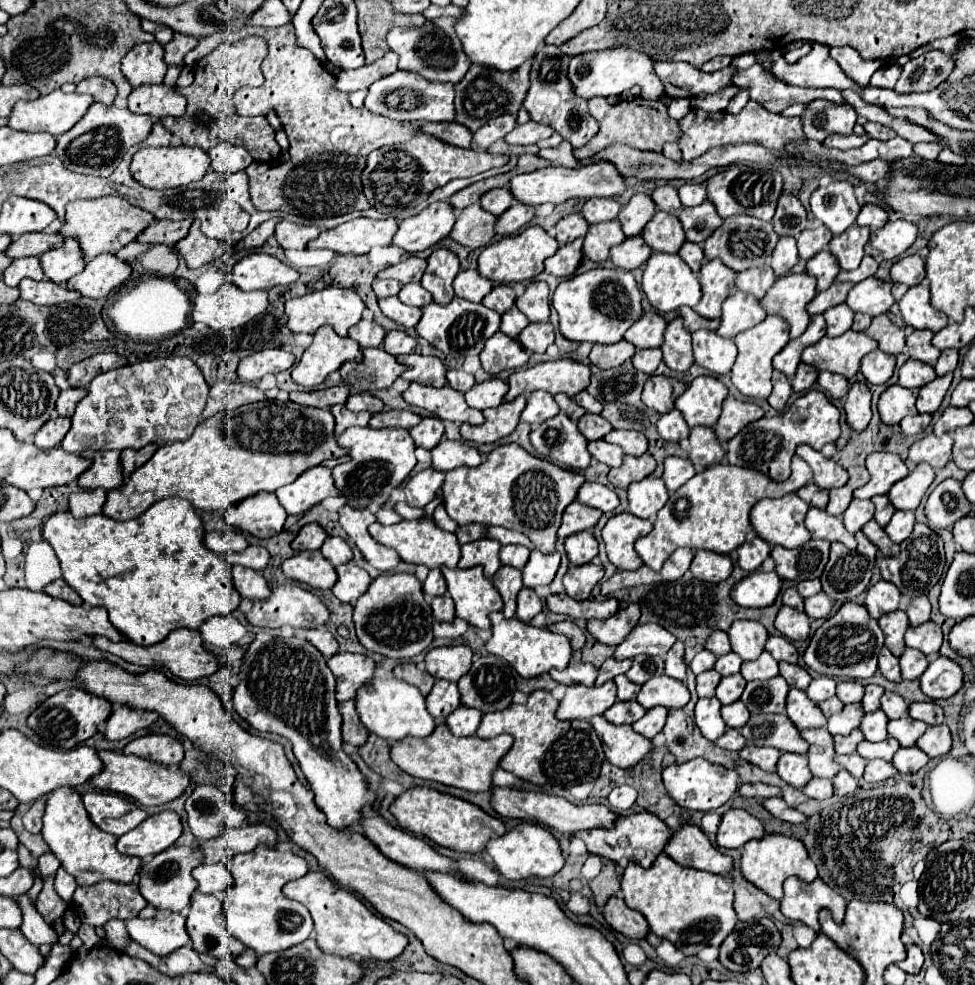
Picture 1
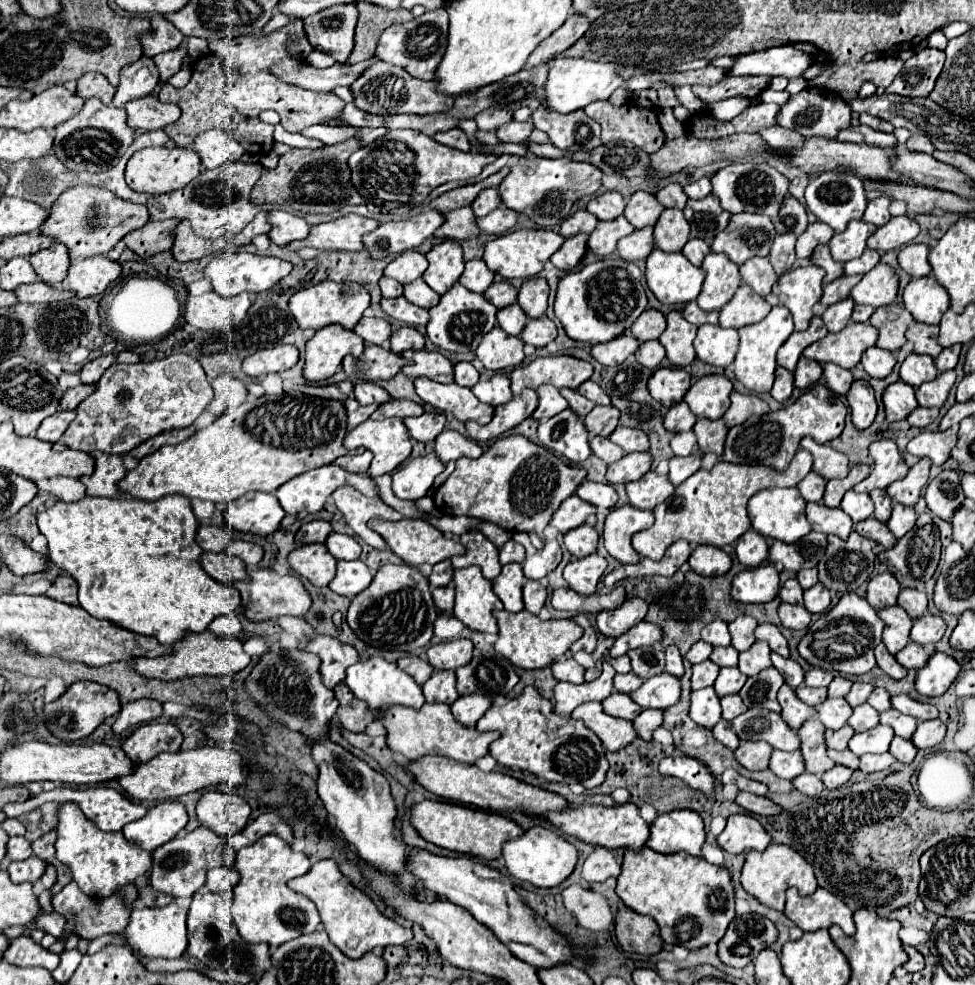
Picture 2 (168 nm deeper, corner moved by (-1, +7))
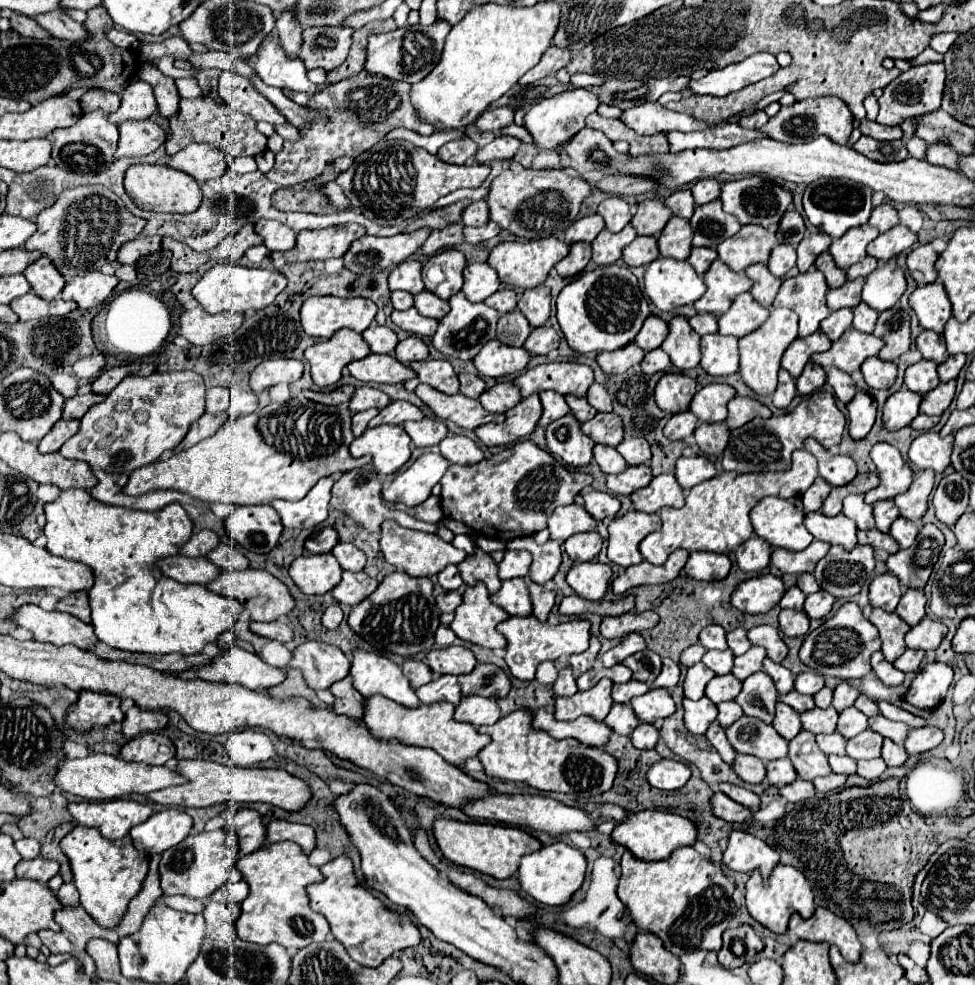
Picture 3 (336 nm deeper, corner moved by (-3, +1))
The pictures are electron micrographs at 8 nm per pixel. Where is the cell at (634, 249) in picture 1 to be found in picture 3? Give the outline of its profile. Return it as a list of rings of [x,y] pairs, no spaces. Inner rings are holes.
[[[637,236],[629,246],[623,248],[623,262],[627,266],[647,266],[655,258],[659,258],[659,248],[653,236]]]

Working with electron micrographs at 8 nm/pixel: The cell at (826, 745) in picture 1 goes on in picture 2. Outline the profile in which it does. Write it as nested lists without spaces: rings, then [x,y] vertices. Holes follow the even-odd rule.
[[[817,718],[807,720],[799,728],[797,734],[801,738],[801,752],[805,758],[807,772],[823,776],[827,770],[831,770],[835,766],[835,762],[831,762],[831,758],[827,758],[827,746],[823,742],[825,726]]]

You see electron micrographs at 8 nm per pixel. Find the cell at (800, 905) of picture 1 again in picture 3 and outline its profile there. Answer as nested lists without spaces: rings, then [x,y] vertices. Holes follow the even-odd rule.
[[[817,908],[809,920],[793,914],[789,920],[789,932],[807,942],[835,944],[841,956],[849,962],[857,962],[857,958],[861,958],[861,942],[853,926],[849,926],[847,920],[841,920],[825,908]]]

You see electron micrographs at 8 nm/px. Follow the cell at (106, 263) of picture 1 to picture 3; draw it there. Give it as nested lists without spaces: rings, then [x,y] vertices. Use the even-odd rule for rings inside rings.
[[[93,270],[85,276],[69,280],[61,292],[61,298],[77,302],[79,308],[95,308],[109,298],[117,284],[117,276],[105,276],[103,272]]]

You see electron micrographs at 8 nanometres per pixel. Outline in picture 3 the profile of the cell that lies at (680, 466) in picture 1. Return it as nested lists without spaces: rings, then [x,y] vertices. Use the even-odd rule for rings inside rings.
[[[695,454],[695,456],[681,456],[677,460],[677,468],[675,468],[675,476],[677,482],[683,490],[693,488],[695,484],[701,484],[713,476],[717,476],[717,468],[713,458],[705,456],[705,454]]]

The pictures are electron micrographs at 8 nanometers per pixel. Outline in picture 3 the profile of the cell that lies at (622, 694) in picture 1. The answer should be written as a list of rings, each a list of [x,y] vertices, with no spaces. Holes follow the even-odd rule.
[[[629,680],[625,684],[613,684],[613,702],[619,702],[619,704],[627,704],[631,698],[635,696],[641,696],[649,690],[649,684],[645,682],[637,682],[637,680]]]

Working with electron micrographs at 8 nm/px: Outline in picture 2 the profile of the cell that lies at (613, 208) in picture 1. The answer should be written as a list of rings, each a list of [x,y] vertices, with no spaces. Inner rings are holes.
[[[603,192],[603,194],[589,200],[587,210],[591,214],[595,214],[599,220],[613,220],[623,214],[625,200],[619,192]]]

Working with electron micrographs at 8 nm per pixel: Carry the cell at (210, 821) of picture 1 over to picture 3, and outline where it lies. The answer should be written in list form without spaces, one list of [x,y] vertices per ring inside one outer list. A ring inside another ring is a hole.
[[[241,808],[229,820],[229,828],[239,836],[241,856],[259,850],[265,844],[265,826],[261,814],[251,808]]]

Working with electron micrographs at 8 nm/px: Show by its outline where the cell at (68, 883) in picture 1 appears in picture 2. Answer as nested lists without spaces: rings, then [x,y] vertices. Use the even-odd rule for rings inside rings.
[[[71,880],[59,894],[53,896],[51,900],[53,904],[53,912],[59,912],[67,918],[67,930],[63,934],[63,938],[67,938],[71,932],[75,932],[79,938],[97,938],[101,934],[121,934],[127,926],[127,918],[129,918],[129,908],[121,904],[121,900],[115,898],[99,898],[99,902],[87,894],[83,894],[79,890],[79,886]]]

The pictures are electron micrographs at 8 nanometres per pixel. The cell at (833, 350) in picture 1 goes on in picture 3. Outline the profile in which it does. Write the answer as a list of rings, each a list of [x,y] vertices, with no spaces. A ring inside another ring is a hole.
[[[849,328],[839,340],[833,342],[831,350],[813,354],[811,360],[823,368],[839,368],[847,374],[861,368],[865,358],[877,356],[883,348],[883,340],[875,338],[873,334],[859,332],[855,328]]]

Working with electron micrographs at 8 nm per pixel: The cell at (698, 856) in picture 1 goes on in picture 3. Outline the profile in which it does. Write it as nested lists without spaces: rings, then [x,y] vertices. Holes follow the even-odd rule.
[[[663,810],[631,812],[611,832],[611,840],[625,846],[639,860],[665,860],[671,856],[675,848],[695,844],[695,836],[697,836],[697,828],[693,822],[689,822],[679,814],[663,812]]]

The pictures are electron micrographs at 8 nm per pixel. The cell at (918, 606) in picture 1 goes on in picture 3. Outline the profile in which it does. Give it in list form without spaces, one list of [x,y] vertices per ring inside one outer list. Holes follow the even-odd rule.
[[[907,590],[903,596],[901,596],[901,602],[897,606],[897,614],[909,624],[909,626],[915,626],[917,622],[921,622],[921,618],[925,616],[925,604],[927,604],[927,598],[923,594],[923,590]]]

